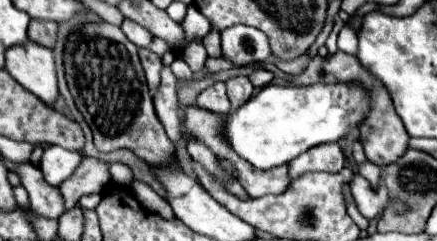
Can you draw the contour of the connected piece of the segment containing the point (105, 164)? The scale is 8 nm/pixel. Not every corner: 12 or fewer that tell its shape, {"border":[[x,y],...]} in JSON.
{"border":[[85,157],[59,187],[65,209],[83,195],[105,191],[109,161]]}

